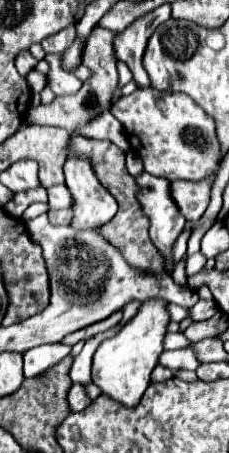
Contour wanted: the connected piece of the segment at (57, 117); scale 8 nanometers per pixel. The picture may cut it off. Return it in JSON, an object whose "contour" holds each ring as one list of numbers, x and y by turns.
{"contour":[[98,26,98,30,92,30,88,42,86,42,86,54,82,54,82,64,88,66,94,74,88,82,84,82,84,86,80,88,78,94,74,96,58,96,52,104,44,106,36,106,28,112,26,124,38,124,38,126,62,126,66,130,74,130,74,126,80,126,82,122,88,122,90,118,94,118,94,114,98,114,98,110,102,110,102,106,110,108,110,98,114,96,114,82,118,82,118,72,116,72,116,54,114,54,114,38,118,32,106,30,102,26]]}

